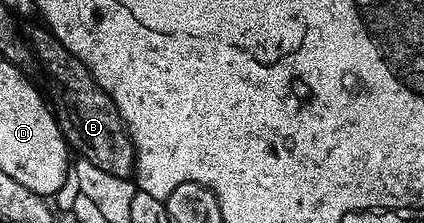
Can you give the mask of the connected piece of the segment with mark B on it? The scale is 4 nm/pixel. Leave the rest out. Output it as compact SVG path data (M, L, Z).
M36 22L28 28L26 25L25 32L29 37L34 59L37 64L39 60L43 67L49 104L63 136L67 139L68 149L76 157L93 162L93 166L105 170L105 174L113 174L117 178L130 177L135 171L135 147L113 98L109 98L109 94L101 90L87 67L73 54L69 54L69 50L65 50L65 46L61 46L61 42L46 31L42 23Z

